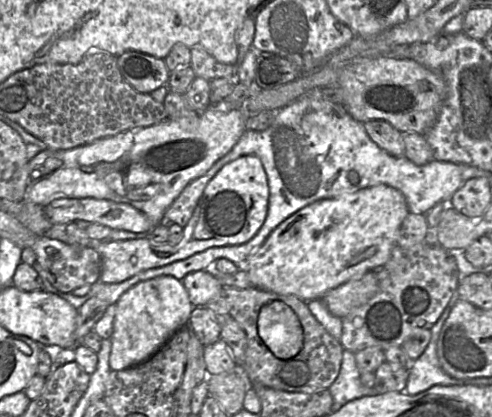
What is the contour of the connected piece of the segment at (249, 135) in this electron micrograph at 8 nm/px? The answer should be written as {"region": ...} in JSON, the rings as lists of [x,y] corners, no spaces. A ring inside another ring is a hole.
{"region":[[[313,89],[281,109],[275,110],[274,120],[267,129],[262,131],[246,129],[238,142],[225,156],[217,160],[204,175],[192,180],[184,187],[165,211],[164,220],[168,224],[176,224],[184,228],[192,217],[208,182],[223,166],[243,155],[257,156],[263,165],[268,180],[269,200],[267,215],[256,235],[241,245],[212,247],[185,260],[139,272],[130,278],[131,284],[120,291],[118,299],[125,291],[142,281],[159,276],[172,276],[182,281],[191,272],[212,268],[214,262],[220,258],[228,259],[238,267],[243,266],[250,254],[265,242],[278,225],[303,207],[318,200],[338,197],[367,187],[384,184],[399,190],[404,195],[410,213],[425,215],[436,204],[449,203],[453,194],[464,183],[461,175],[461,165],[459,164],[433,160],[419,166],[404,156],[397,157],[384,151],[368,136],[364,129],[364,124],[354,119],[342,104],[328,99],[324,96],[322,89]]]}

